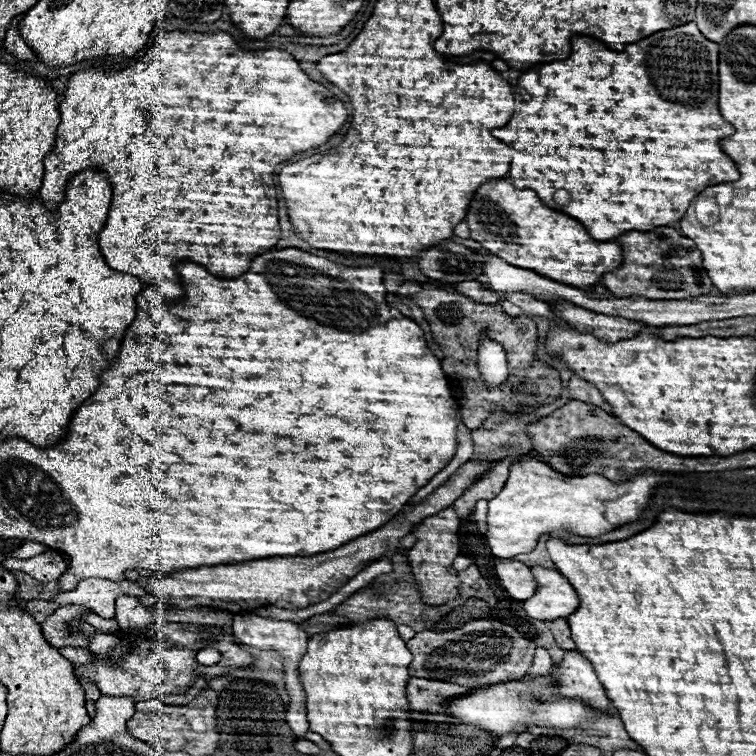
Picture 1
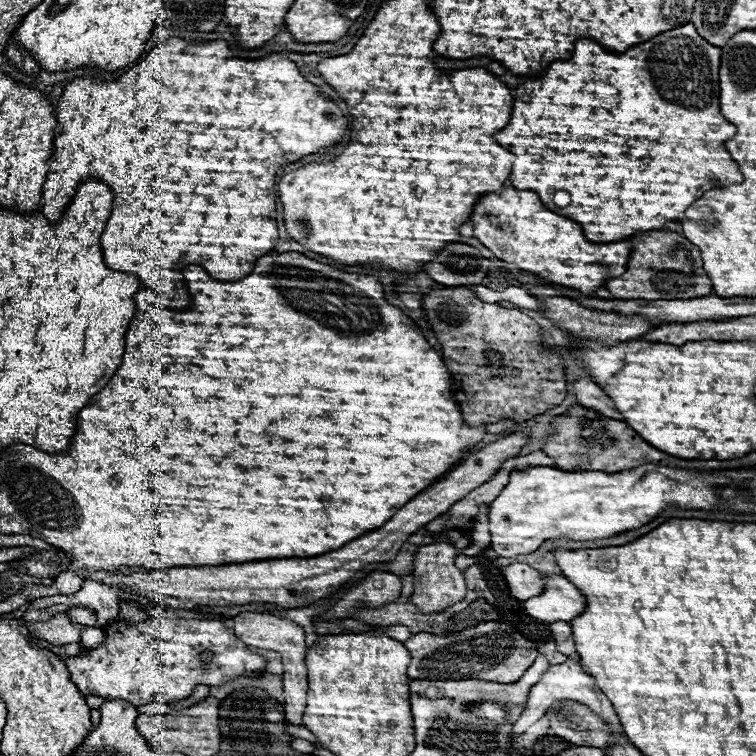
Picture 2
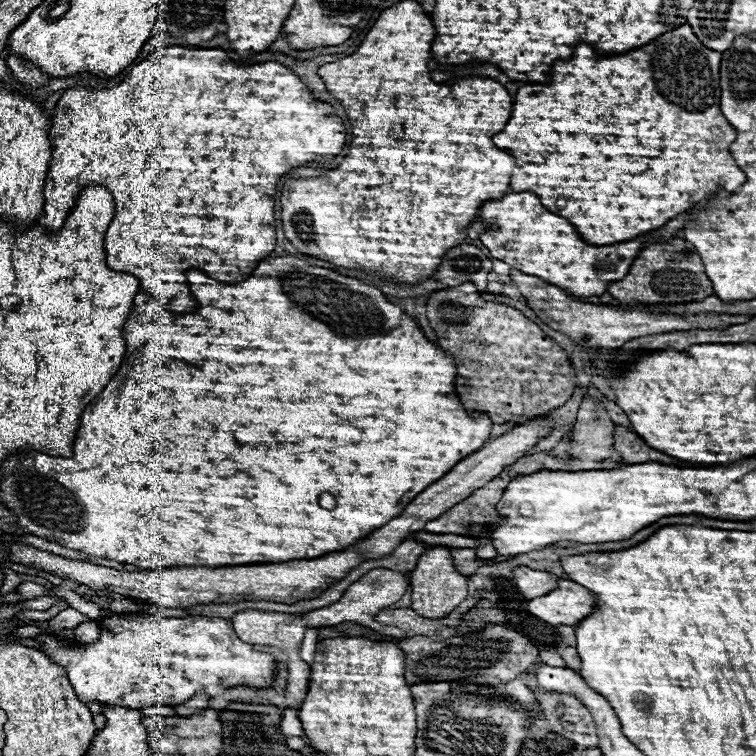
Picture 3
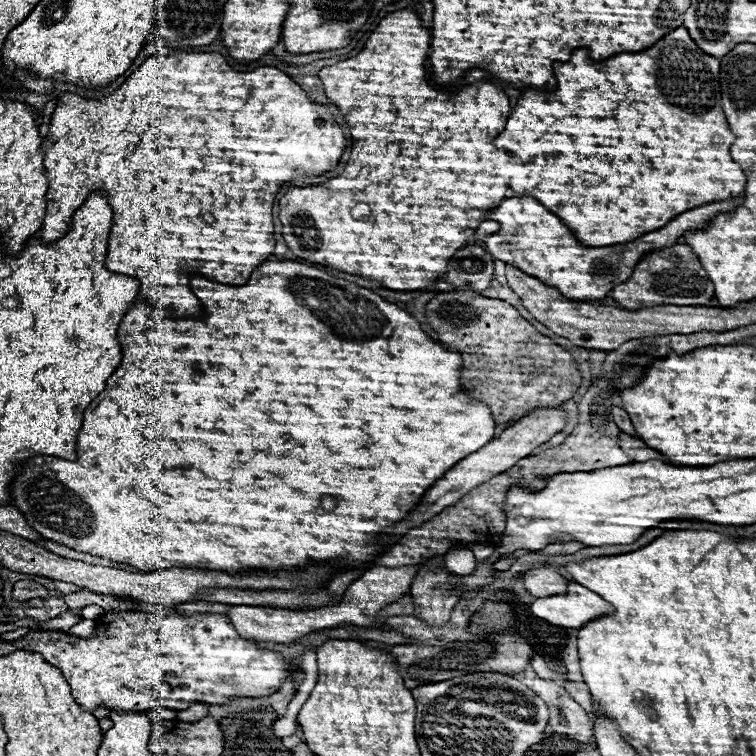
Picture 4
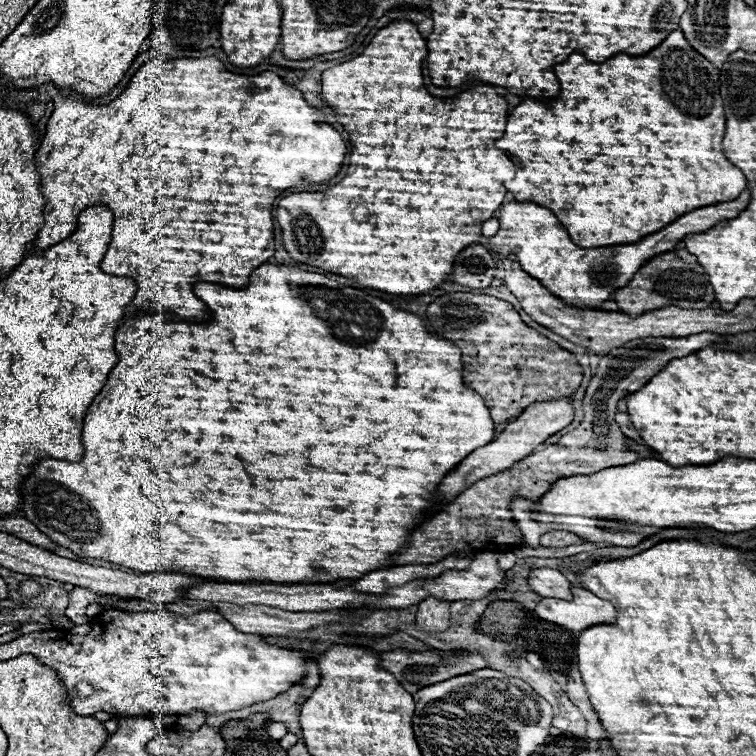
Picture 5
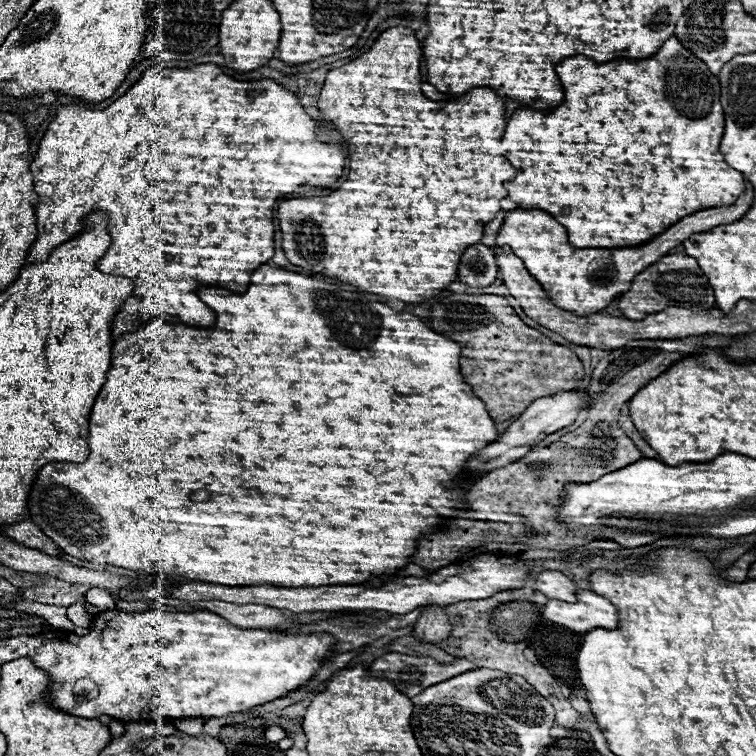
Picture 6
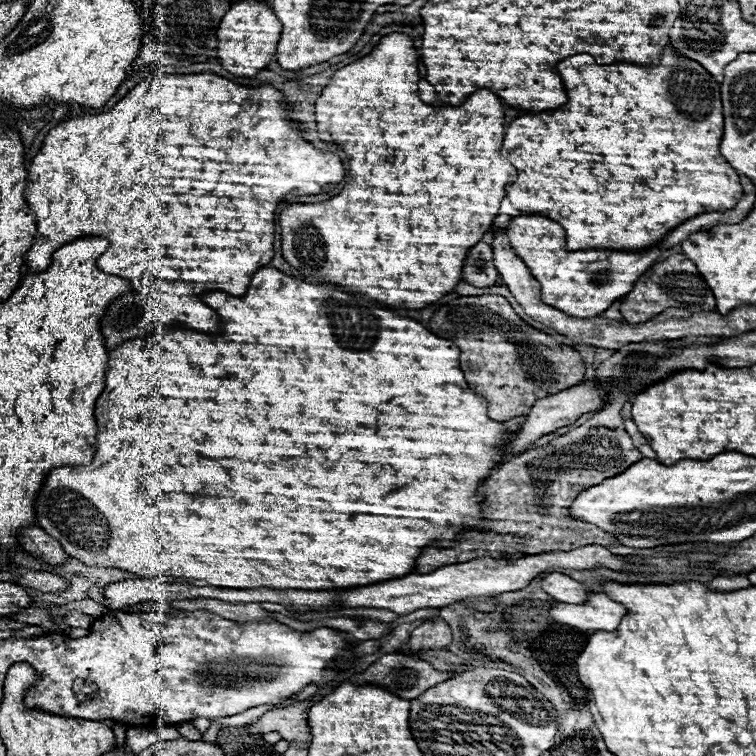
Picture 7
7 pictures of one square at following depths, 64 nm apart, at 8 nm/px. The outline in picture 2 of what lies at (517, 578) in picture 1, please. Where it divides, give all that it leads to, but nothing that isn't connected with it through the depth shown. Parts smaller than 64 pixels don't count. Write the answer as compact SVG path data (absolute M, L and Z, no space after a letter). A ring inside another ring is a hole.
M520 562L510 564L502 570L502 574L510 586L512 596L516 596L518 600L528 600L544 592L544 574L530 568L528 564L520 564Z

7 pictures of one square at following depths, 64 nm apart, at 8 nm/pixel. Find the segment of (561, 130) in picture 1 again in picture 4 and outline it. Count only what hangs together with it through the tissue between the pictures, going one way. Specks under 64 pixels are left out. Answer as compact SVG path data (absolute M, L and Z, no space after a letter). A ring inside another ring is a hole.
M676 28L670 34L666 34L662 40L658 40L652 48L632 54L616 54L606 60L592 60L588 56L586 48L580 48L572 52L568 62L556 62L554 64L554 76L558 80L558 88L554 92L540 92L540 90L526 90L518 104L514 106L506 128L502 134L494 138L494 146L500 150L512 152L516 158L520 158L524 164L538 164L538 180L522 180L520 186L510 186L516 196L532 196L542 206L546 206L550 212L554 212L576 236L576 240L584 246L612 246L612 244L624 244L632 242L652 230L660 230L664 224L668 224L672 218L676 218L682 212L688 212L692 208L698 208L702 204L720 202L736 198L746 188L746 176L740 170L740 166L730 158L730 144L734 136L728 130L726 116L720 102L720 62L696 48L694 40L686 32L686 28Z

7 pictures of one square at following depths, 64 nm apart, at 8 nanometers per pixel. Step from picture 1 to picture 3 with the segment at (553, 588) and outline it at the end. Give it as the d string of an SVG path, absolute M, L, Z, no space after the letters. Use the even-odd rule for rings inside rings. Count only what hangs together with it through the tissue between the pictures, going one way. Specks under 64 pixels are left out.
M560 580L558 588L552 590L546 596L540 598L532 598L528 602L528 612L552 626L576 626L578 622L582 622L586 616L590 616L594 612L594 608L598 606L596 596L592 596L592 592L588 592L584 586L572 582L572 580Z

